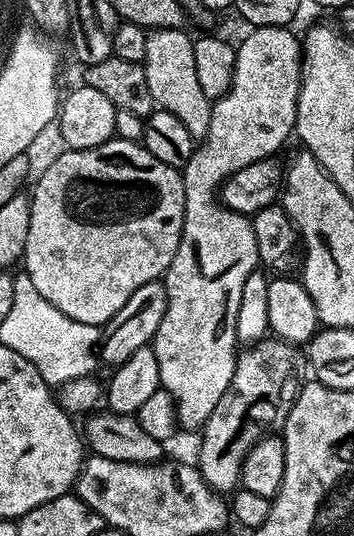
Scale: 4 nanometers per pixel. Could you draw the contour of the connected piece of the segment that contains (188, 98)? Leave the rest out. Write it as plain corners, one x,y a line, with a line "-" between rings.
157,28
148,31
142,65
145,82
156,109
173,114
173,118
177,118
193,138
202,138
209,130
213,102
205,94
205,90
201,90
201,82
197,82
197,64
193,58
195,40
185,33
183,28

